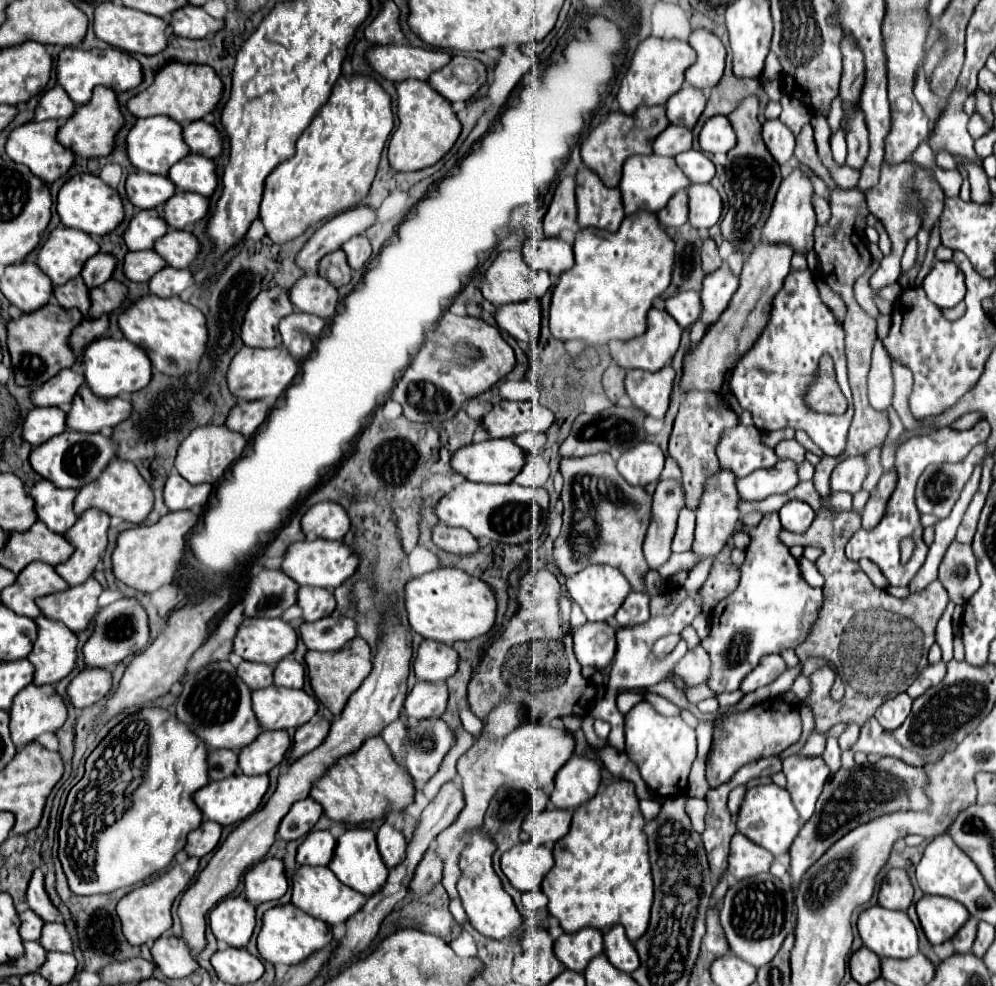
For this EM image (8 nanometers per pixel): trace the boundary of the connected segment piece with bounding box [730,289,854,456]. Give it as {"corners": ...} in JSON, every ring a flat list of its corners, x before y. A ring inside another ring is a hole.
{"corners":[[780,289,772,303,768,327,762,331,752,351,736,363,730,377,732,393,738,403,752,413,758,431,778,431,788,427,796,431,802,429,826,455,838,456,844,451,854,406,848,380,844,329,836,323,828,307,794,307,794,301,788,301,788,293],[824,353,832,357,840,389,848,401,847,411,841,417,814,413,802,403,802,393,814,377,818,361]]}

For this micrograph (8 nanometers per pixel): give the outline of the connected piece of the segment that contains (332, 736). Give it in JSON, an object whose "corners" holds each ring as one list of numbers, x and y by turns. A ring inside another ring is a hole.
{"corners":[[388,609,386,615,386,623,382,625,382,639,378,643,378,653,374,657,374,667,372,673,364,679,364,683,360,685,360,689,350,697,350,701,346,703,342,715,338,719,332,721,330,733,324,739,324,743,316,749,310,751,308,755,304,755,304,759,298,759,296,765,290,765,286,769,286,773,282,773,278,777,278,789,274,791,274,795,266,801,266,805,256,811,252,817,244,819,230,835,228,839,222,843,222,847,214,853,214,857,210,859,210,863,206,865,206,869,198,875,198,879,182,893,180,905,178,905,178,917,182,923,182,939,188,945,192,955,198,955,206,949,206,937,204,937,204,929,206,929,206,913,212,911,212,907,216,907,224,897,228,897,240,883,240,875,256,865,258,861,262,861,266,857,266,853,270,851,272,843,276,841,276,831,278,825,282,821,282,817,288,813,288,809,298,801,308,797,312,783,316,781,316,777,322,777,322,773,344,753,352,753,356,751,364,739,368,737,376,737,380,735,380,731,396,721,400,717,400,709,404,705,406,699,406,679,408,679,408,663,410,663,410,635,406,633,406,629,398,623,396,613,392,609]]}

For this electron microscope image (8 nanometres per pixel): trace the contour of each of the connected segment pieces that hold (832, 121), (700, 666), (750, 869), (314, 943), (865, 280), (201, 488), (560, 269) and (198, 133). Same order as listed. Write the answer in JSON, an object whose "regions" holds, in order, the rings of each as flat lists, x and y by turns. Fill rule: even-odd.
{"regions":[[[840,94,835,97,831,103,830,113,828,115,828,124,831,129,831,137,834,131,837,131,843,117,842,100]],[[702,645,690,649,674,667,674,675,682,677,688,685,698,685,704,683,708,677,708,667,710,667,710,657,702,649]],[[736,833,730,843,730,857,728,857,728,871,736,877,748,877,758,875,762,871,770,869,772,853,766,849,758,849,756,843,752,843,742,833]],[[288,903,288,905,272,907,264,913,262,929,258,933,258,951,260,951,260,957,272,965,276,965,276,963,296,965,302,959,306,959,310,953,326,947,330,943,330,939,332,939,332,933,324,921,320,921,320,919,304,913,296,905]],[[874,261,870,266,870,269,862,276,861,279,858,279,855,282,855,296,859,305,865,309,865,311,877,319,879,315,879,311,872,300,872,290,869,285,869,278,876,271,876,267,878,267,878,261]],[[172,471,164,487,164,505,170,511,180,511,180,509,196,511,208,503,210,491,212,491,210,483,190,485,182,475]],[[544,237,544,239,526,239,524,241,524,259,532,269,546,271,550,275,562,275,574,265,572,245,562,237]],[[192,121,184,127,184,141,188,143,190,151,208,159,214,159,222,153,222,139,214,125,206,121]]]}

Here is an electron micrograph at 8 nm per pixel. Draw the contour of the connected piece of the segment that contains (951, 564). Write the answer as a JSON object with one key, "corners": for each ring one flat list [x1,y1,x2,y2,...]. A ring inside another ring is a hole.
{"corners":[[956,541,954,545,958,547,948,547,942,559,938,581,948,591,952,603,964,605,978,591,980,579,976,573,976,557,972,553,972,547,960,545],[956,551,962,551,962,553,956,553]]}

